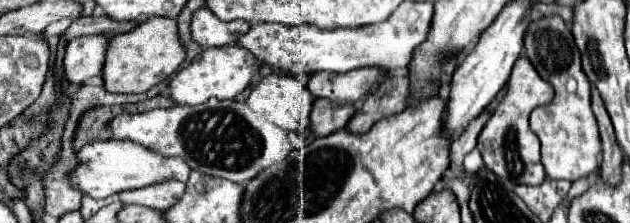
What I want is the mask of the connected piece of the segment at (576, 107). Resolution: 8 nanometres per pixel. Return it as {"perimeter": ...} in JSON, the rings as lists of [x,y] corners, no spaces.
{"perimeter":[[[541,17],[529,25],[525,51],[537,73],[555,87],[555,97],[549,105],[531,113],[531,129],[541,141],[541,163],[551,179],[579,181],[599,169],[601,139],[595,115],[591,111],[589,81],[581,69],[581,57],[573,35],[561,17]]]}

